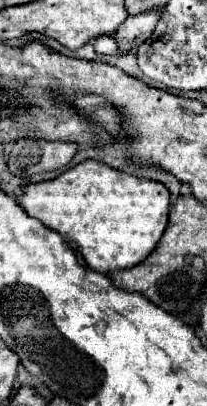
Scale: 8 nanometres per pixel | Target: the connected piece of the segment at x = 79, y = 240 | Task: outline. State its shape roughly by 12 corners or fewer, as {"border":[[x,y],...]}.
{"border":[[85,160],[19,204],[93,270],[137,266],[167,228],[157,180]]}

